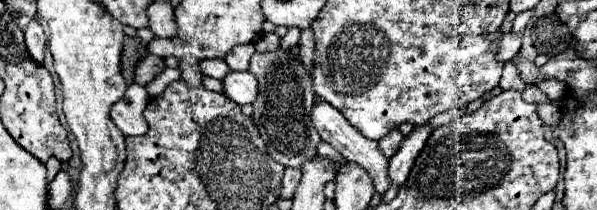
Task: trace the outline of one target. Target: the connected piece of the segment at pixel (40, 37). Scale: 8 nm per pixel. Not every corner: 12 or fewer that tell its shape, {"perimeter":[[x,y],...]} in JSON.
{"perimeter":[[38,21],[26,29],[26,51],[36,65],[44,61],[46,37]]}

